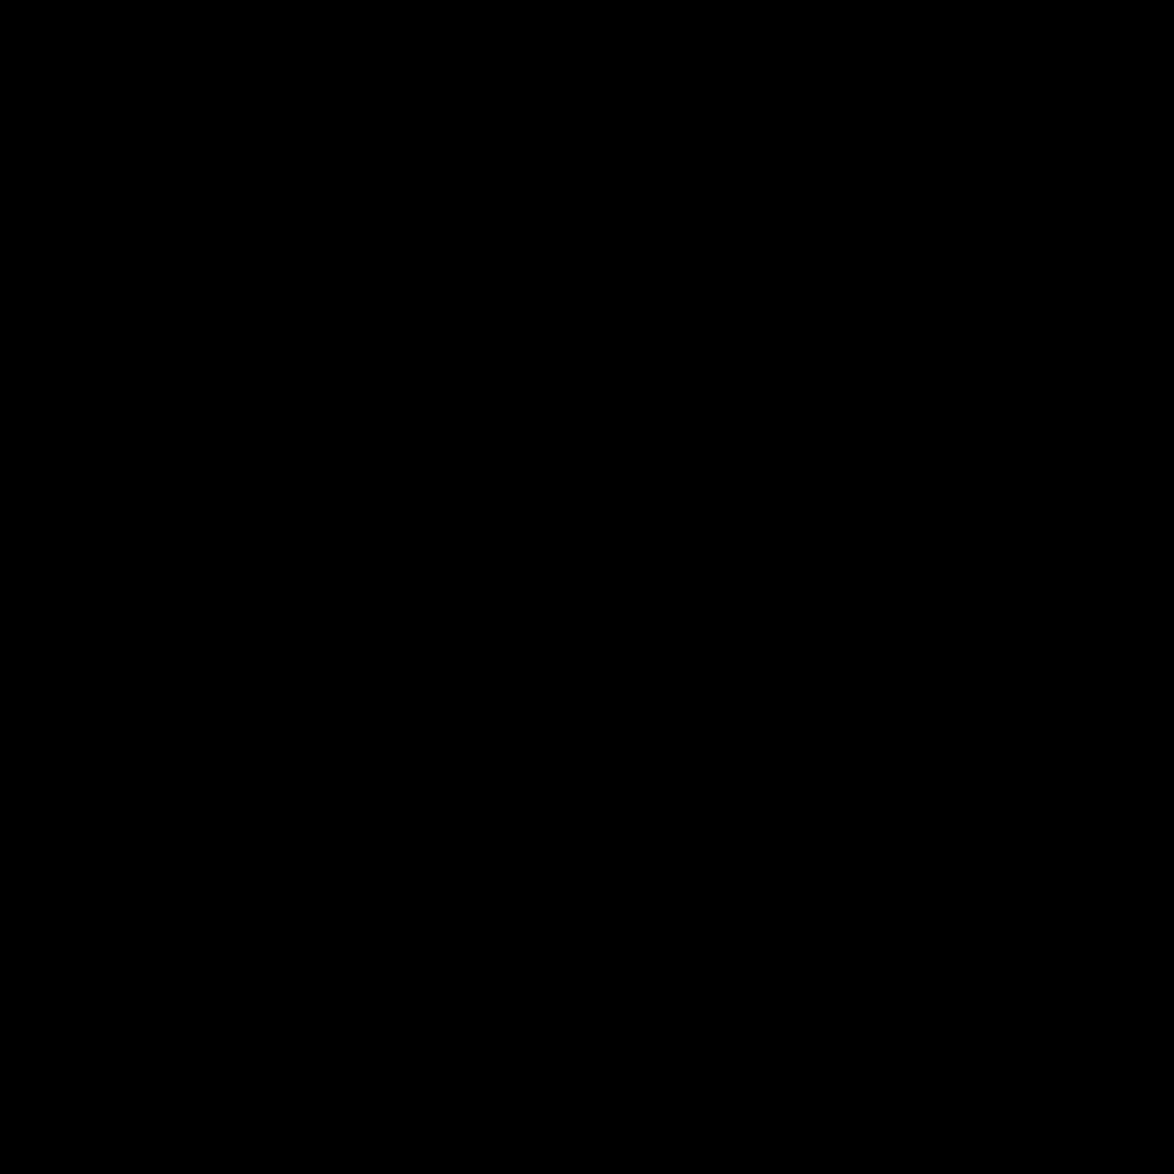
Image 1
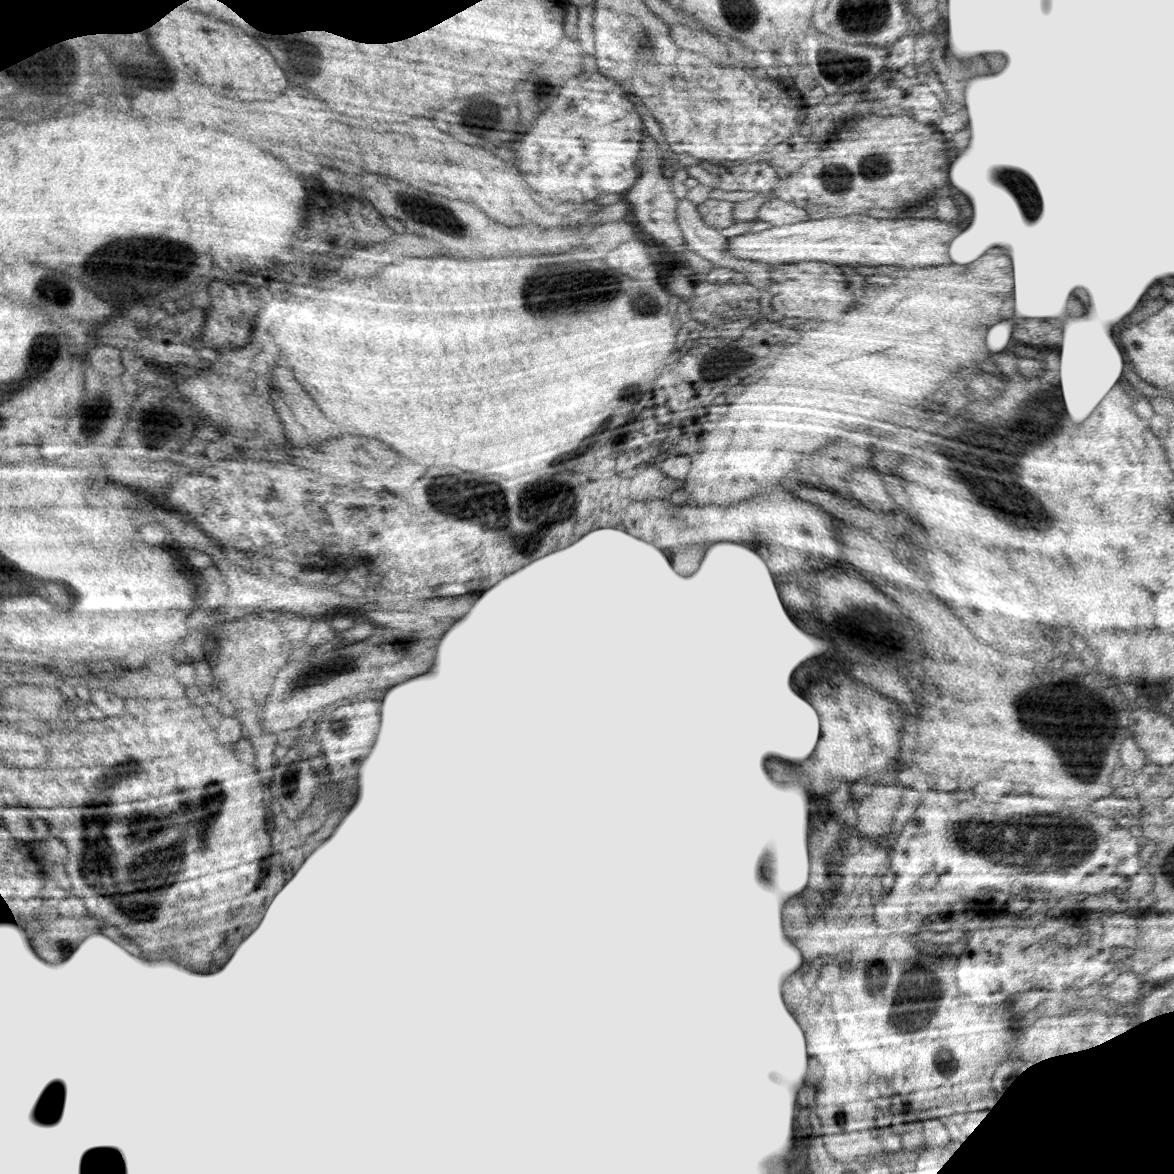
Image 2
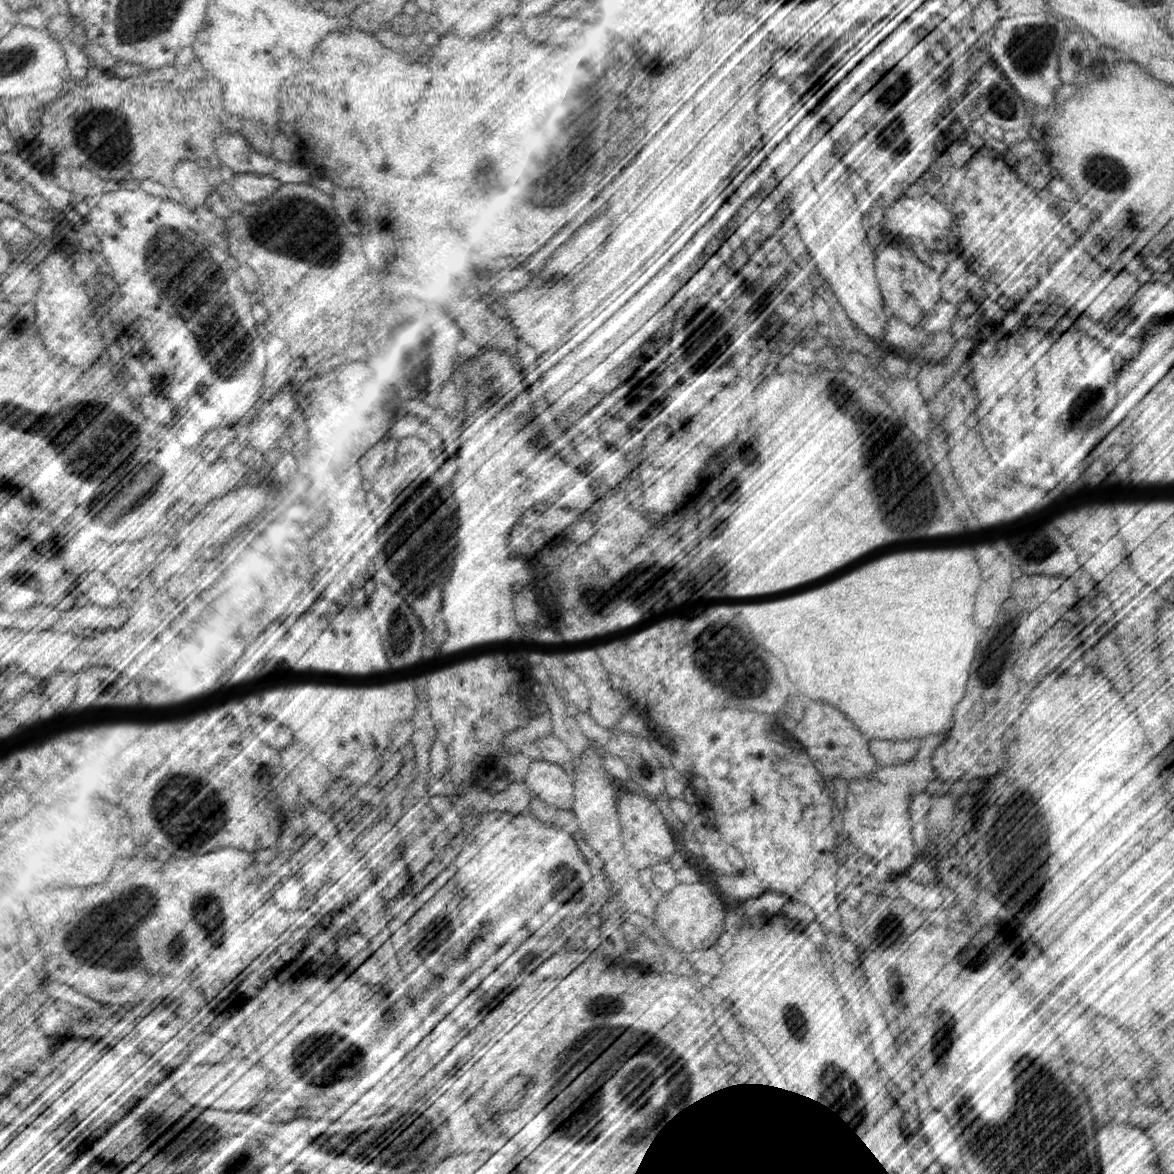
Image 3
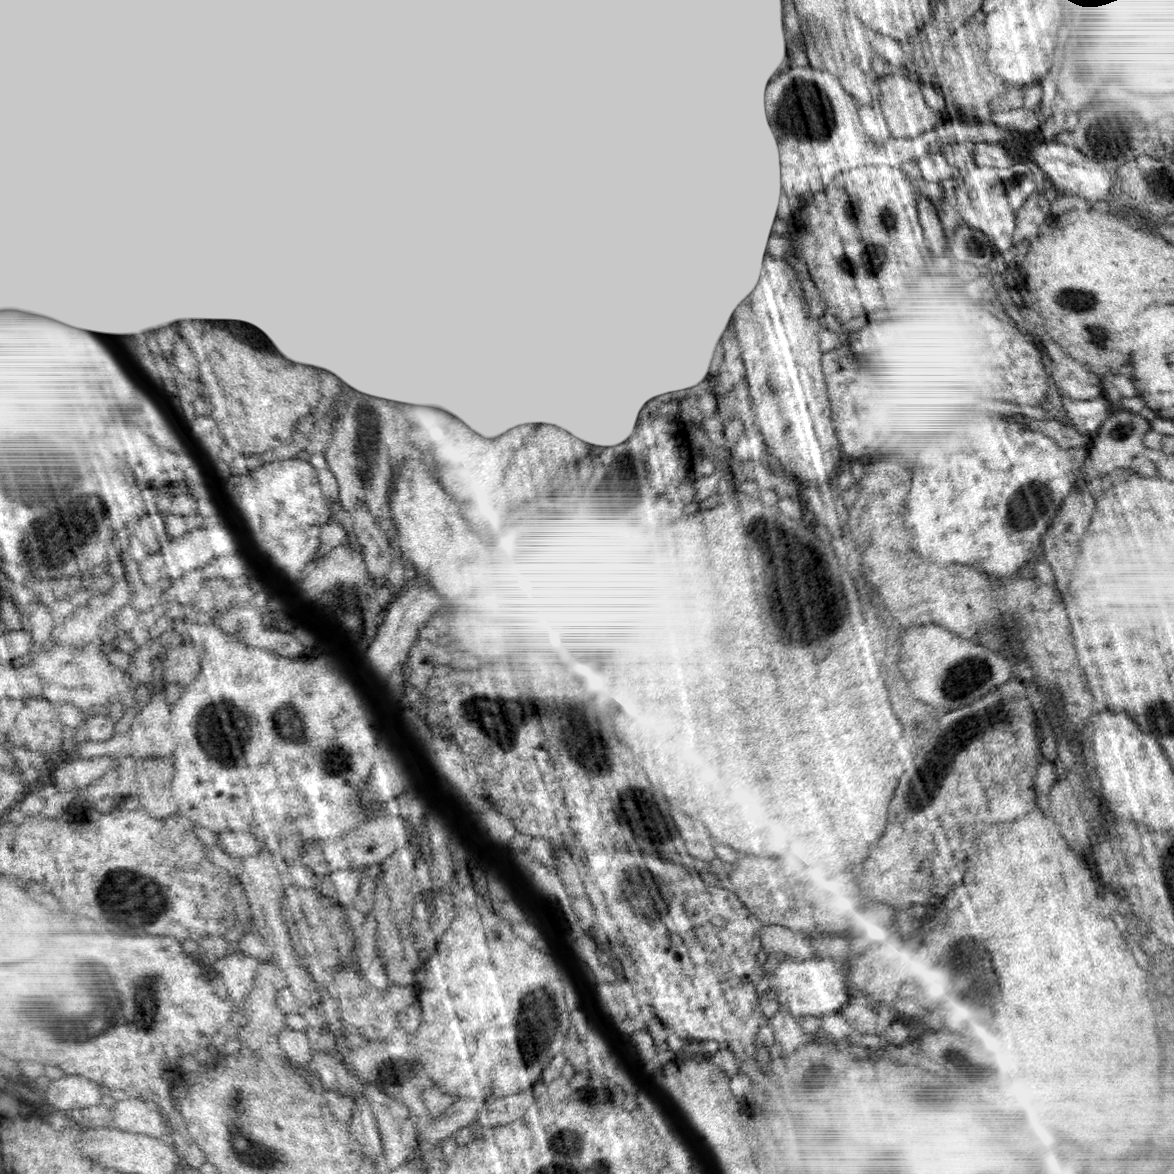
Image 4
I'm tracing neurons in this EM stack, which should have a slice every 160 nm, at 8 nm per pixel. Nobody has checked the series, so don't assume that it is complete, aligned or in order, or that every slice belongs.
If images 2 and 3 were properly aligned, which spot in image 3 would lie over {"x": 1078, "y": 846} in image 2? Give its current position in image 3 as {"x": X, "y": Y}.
{"x": 166, "y": 242}

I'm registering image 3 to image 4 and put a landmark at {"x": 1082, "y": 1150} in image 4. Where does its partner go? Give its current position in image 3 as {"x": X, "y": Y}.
{"x": 1119, "y": 1038}

